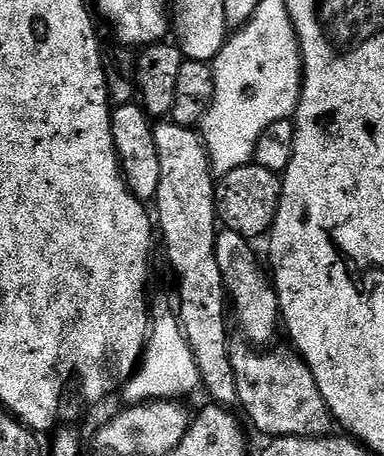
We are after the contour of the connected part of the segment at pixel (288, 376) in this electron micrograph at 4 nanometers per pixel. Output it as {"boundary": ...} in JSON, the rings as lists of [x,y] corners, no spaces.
{"boundary":[[[232,340],[231,362],[237,379],[237,395],[241,409],[247,412],[246,420],[255,424],[259,433],[264,433],[267,439],[277,437],[325,437],[332,432],[333,418],[325,399],[321,399],[321,391],[317,387],[317,379],[313,379],[313,371],[299,356],[298,352],[270,353],[270,348],[260,347],[250,340]]]}

